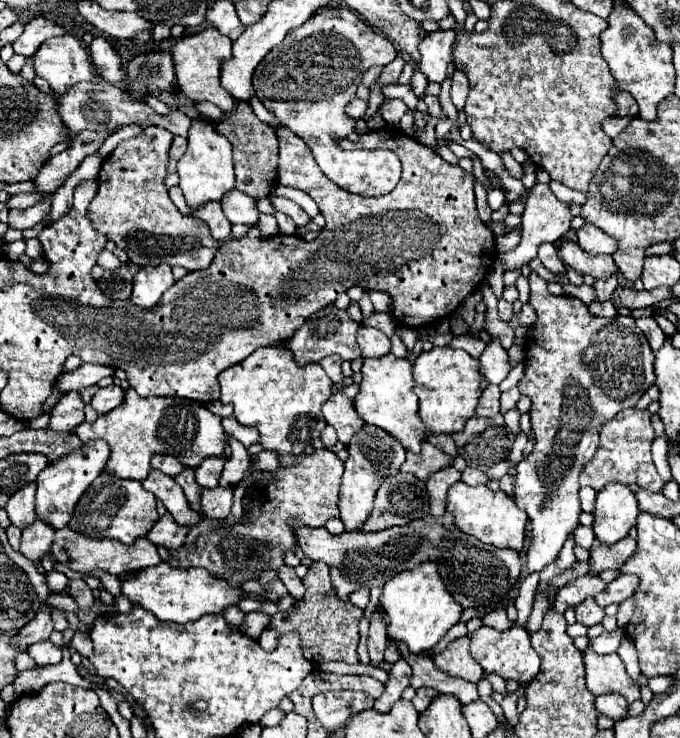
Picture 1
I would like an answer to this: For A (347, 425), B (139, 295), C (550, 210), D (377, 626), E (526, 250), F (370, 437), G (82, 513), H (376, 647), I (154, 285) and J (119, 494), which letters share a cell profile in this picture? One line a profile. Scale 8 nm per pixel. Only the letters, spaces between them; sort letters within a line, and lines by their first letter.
A
B I
C E
D H
F
G J

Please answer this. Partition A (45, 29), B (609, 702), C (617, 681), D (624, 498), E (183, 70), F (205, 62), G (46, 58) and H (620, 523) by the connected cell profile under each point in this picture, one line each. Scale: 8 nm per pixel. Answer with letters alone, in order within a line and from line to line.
A
B
C
D H
E F
G

